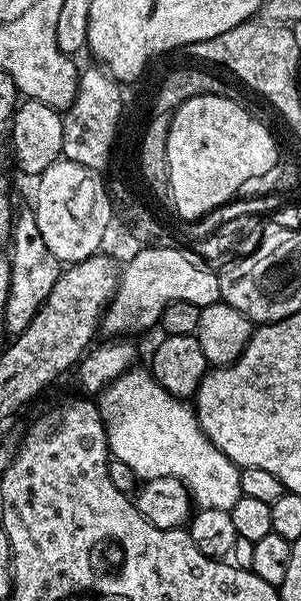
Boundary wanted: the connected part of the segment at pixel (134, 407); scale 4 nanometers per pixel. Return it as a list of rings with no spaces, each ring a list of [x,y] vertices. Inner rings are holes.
[[[138,369],[126,370],[97,399],[113,461],[126,464],[138,480],[178,478],[186,485],[198,510],[229,511],[242,498],[242,470],[206,439],[189,401],[170,395],[149,369]]]

